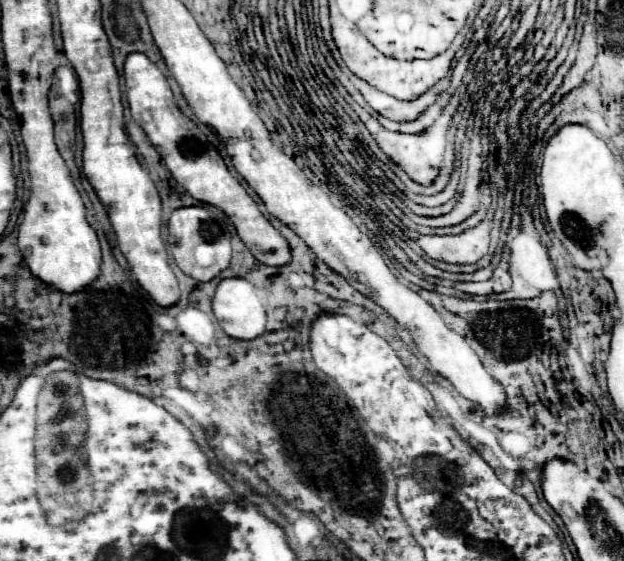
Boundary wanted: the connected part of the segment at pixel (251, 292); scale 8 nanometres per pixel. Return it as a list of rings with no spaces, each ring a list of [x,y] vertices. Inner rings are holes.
[[[226,278],[218,284],[212,310],[222,330],[240,340],[252,340],[266,330],[266,312],[256,296],[256,288],[246,278]]]

